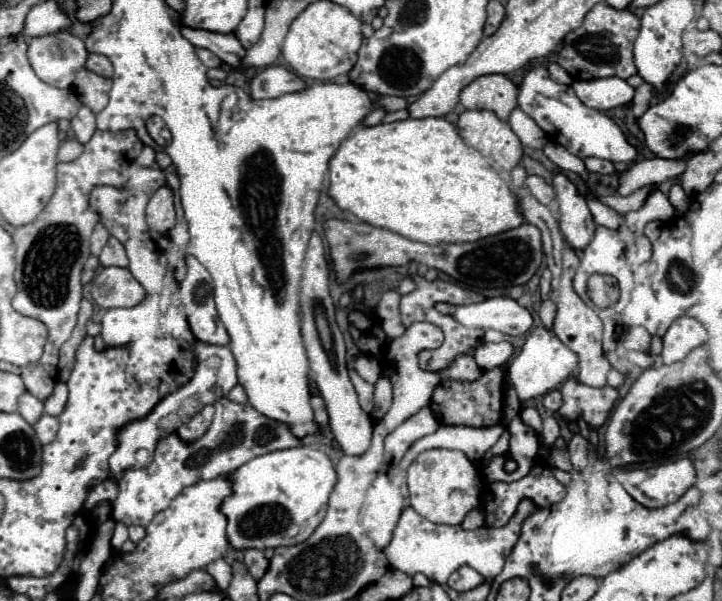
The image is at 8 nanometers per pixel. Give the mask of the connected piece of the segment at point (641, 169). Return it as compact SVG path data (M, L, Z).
M643 159L637 161L629 171L625 171L619 179L619 195L629 195L645 185L661 185L665 181L677 179L685 171L685 159L665 161L665 159Z

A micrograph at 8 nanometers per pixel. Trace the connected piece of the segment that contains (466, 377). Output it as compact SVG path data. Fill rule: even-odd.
M463 355L463 357L457 357L453 361L453 365L441 373L443 379L457 379L457 381L473 381L481 375L481 369L477 367L475 359L469 357L469 355Z

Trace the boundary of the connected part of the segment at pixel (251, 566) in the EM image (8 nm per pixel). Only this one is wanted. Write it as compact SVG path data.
M247 549L245 551L245 565L247 565L249 573L255 577L255 581L259 581L259 577L263 577L263 573L267 571L269 559L263 555L263 551Z

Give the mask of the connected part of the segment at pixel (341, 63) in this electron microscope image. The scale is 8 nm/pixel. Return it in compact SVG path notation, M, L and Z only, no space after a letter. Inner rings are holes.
M315 1L293 19L283 41L283 57L297 75L305 79L329 81L349 73L357 61L361 39L361 21L355 15L333 1Z

